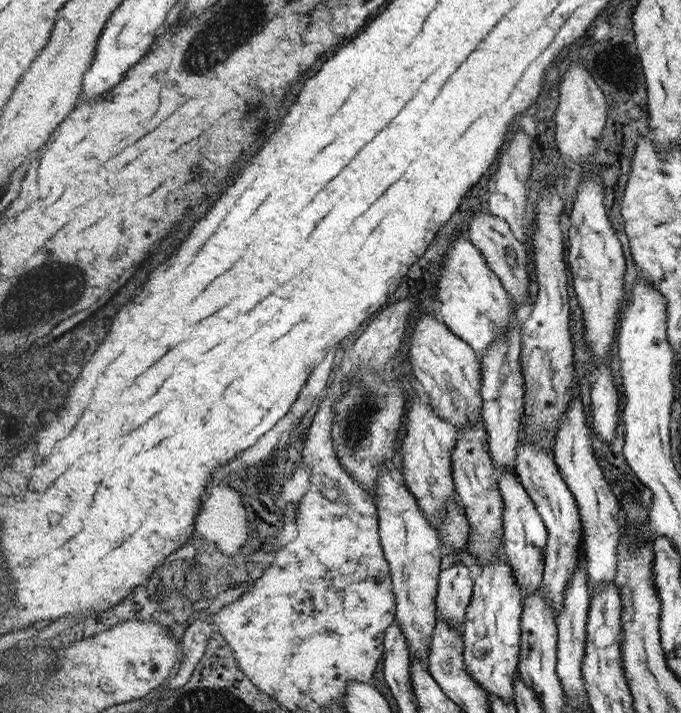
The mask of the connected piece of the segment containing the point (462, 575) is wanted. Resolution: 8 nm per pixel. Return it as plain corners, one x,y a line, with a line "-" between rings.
454,565
441,570
437,590
437,614
453,628
464,628
467,609
473,598
475,569

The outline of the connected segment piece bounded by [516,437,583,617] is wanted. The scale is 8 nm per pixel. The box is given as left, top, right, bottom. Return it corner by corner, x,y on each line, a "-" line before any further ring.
522,437
517,447
516,460
520,484
530,495
548,531
541,589
545,592
545,599
549,602
553,615
558,617
563,607
567,584
574,576
579,557
578,547
583,532
578,505
556,466
554,453
549,448
537,448
531,442
525,442

